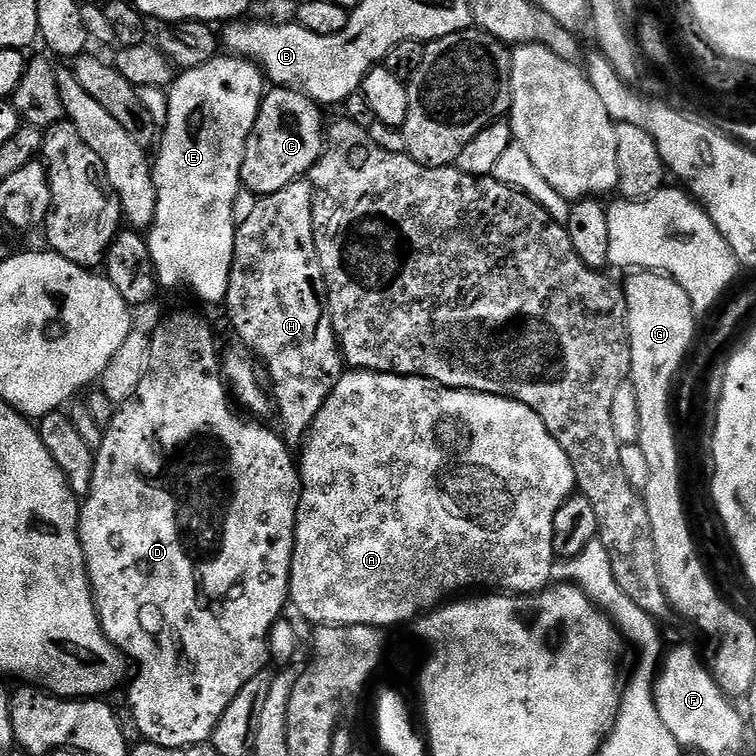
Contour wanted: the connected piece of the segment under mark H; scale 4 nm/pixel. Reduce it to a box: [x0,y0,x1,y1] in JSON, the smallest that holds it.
[227,179,346,445]

